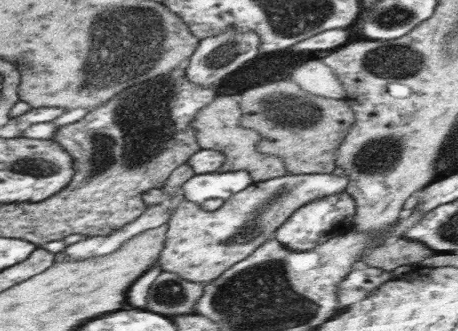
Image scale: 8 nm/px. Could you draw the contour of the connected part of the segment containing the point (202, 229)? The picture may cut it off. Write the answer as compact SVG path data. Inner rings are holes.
M347 172L344 176L291 173L249 185L227 198L217 210L203 210L197 203L185 200L167 222L169 246L165 246L158 262L163 270L175 272L189 282L215 281L227 268L237 265L271 240L276 230L301 206L345 192L350 181Z

